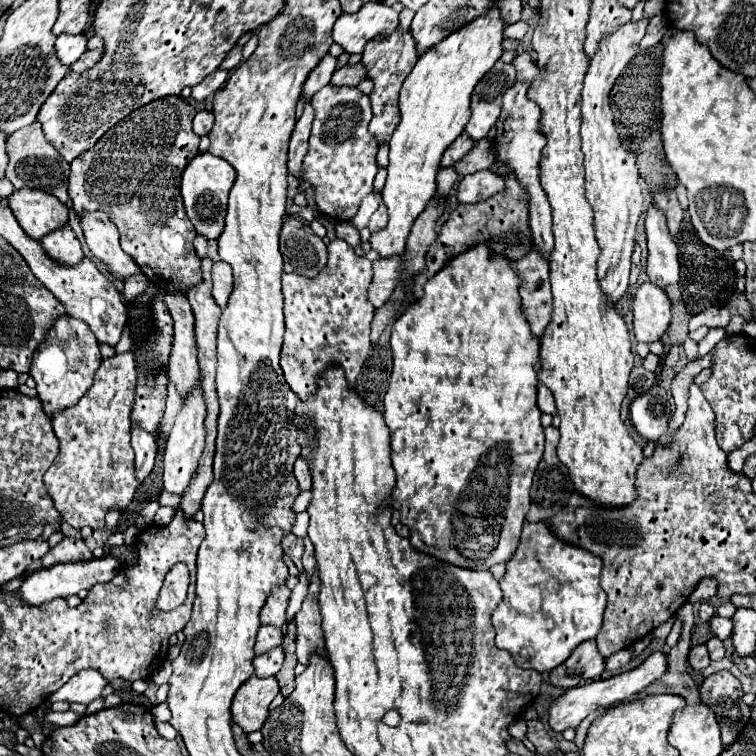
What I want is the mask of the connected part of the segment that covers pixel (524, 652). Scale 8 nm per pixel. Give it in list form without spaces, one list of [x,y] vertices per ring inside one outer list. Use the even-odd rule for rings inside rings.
[[[546,521],[524,523],[520,549],[516,551],[512,561],[506,563],[506,575],[500,579],[504,597],[492,613],[496,647],[506,649],[522,669],[536,669],[544,673],[562,665],[578,643],[594,639],[602,627],[602,615],[608,603],[608,595],[600,587],[600,573],[600,557],[584,551],[582,547],[572,547],[572,543],[564,543],[564,539],[552,535],[552,529]]]

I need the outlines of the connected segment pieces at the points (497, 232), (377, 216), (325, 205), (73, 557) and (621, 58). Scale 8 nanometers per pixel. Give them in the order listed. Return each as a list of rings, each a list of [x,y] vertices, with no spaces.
[[[494,163],[492,171],[506,177],[506,189],[502,193],[496,193],[494,197],[490,197],[486,201],[476,203],[476,205],[460,205],[450,213],[448,221],[442,225],[442,231],[436,237],[436,243],[432,243],[432,247],[428,249],[426,267],[424,267],[422,275],[432,277],[434,273],[438,273],[442,269],[442,265],[448,259],[466,251],[468,247],[472,247],[478,241],[488,241],[490,239],[490,247],[496,253],[502,253],[512,261],[518,261],[530,249],[532,231],[530,231],[530,223],[528,223],[526,191],[520,187],[516,177],[512,173],[508,173],[508,169],[502,163]]]
[[[382,203],[382,205],[374,211],[374,215],[370,217],[368,229],[370,229],[372,233],[376,233],[376,231],[380,231],[380,229],[384,229],[384,227],[386,227],[386,221],[388,221],[388,215],[386,215],[386,205]]]
[[[326,85],[312,95],[312,107],[314,123],[310,147],[304,157],[304,181],[316,189],[316,205],[324,215],[348,221],[358,213],[360,201],[372,193],[372,183],[378,173],[378,143],[366,129],[370,123],[370,97],[356,87]]]
[[[64,537],[56,547],[52,547],[44,557],[42,557],[42,565],[44,567],[52,567],[56,563],[76,563],[76,561],[90,561],[94,555],[92,551],[86,547],[86,543],[82,539],[74,539],[74,537]]]
[[[640,19],[636,23],[628,21],[614,33],[600,39],[600,47],[590,59],[582,89],[582,153],[586,167],[586,197],[594,207],[596,239],[602,249],[598,259],[598,279],[602,291],[614,303],[628,289],[630,257],[636,243],[634,231],[642,215],[642,205],[638,195],[638,179],[632,175],[632,171],[636,171],[636,155],[622,145],[622,135],[618,125],[614,125],[614,113],[610,109],[610,91],[626,63],[638,53],[646,27],[646,19]]]

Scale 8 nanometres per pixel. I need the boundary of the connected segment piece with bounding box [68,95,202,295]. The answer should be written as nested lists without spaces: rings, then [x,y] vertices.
[[[176,95],[152,101],[146,107],[132,111],[128,119],[122,119],[120,123],[110,127],[108,133],[104,133],[102,139],[98,139],[92,149],[84,151],[84,155],[76,157],[70,163],[70,185],[68,185],[68,193],[74,211],[78,215],[96,209],[106,211],[110,221],[120,231],[122,249],[138,263],[142,273],[162,291],[166,293],[176,291],[184,295],[186,291],[190,291],[192,285],[200,283],[202,279],[200,257],[192,245],[196,229],[186,217],[184,203],[180,199],[180,175],[188,165],[188,161],[198,153],[200,143],[200,137],[192,131],[194,113],[196,109]]]

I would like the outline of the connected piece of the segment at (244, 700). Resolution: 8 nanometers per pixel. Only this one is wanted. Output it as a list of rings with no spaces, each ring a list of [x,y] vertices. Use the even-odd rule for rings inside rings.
[[[250,677],[234,695],[232,703],[232,719],[238,723],[246,733],[258,731],[266,717],[268,705],[278,695],[280,687],[276,677]]]

